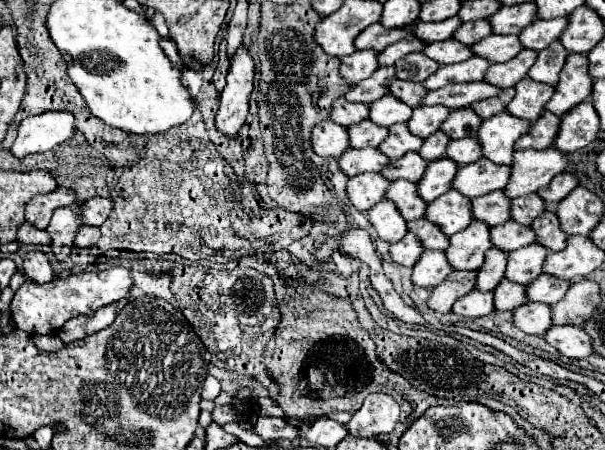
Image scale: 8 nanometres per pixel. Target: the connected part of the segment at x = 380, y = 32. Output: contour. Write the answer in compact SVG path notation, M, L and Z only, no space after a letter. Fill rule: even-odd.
M373 23L373 25L369 25L369 29L363 29L359 35L357 35L357 49L361 51L361 49L373 49L373 51L383 51L387 45L391 45L391 43L395 43L395 41L401 41L403 37L407 37L407 35L411 35L413 33L413 27L415 27L415 23L411 25L411 27L405 27L405 29L385 29L383 25L379 25L379 23Z

